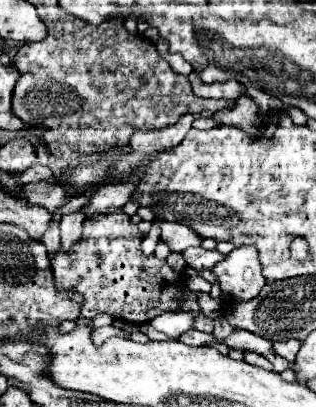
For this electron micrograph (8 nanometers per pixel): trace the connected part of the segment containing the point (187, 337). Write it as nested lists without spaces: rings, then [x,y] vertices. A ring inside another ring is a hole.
[[[195,329],[185,331],[179,339],[181,339],[183,343],[187,343],[187,345],[207,345],[207,343],[211,343],[211,341],[217,341],[213,335],[205,335],[205,333],[195,331]]]

